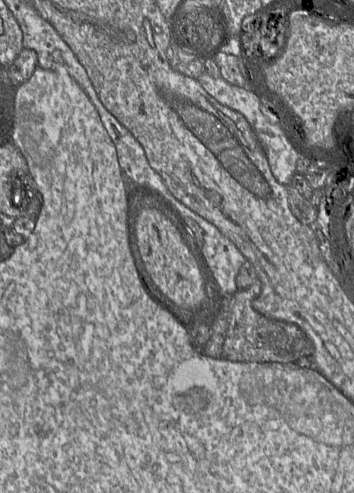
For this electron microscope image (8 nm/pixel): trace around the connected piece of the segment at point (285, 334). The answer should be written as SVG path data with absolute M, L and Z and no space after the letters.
M259 279L247 289L233 295L232 311L222 349L222 357L238 362L295 363L301 357L312 357L314 347L308 336L295 324L268 318L254 309L253 300L261 293Z

